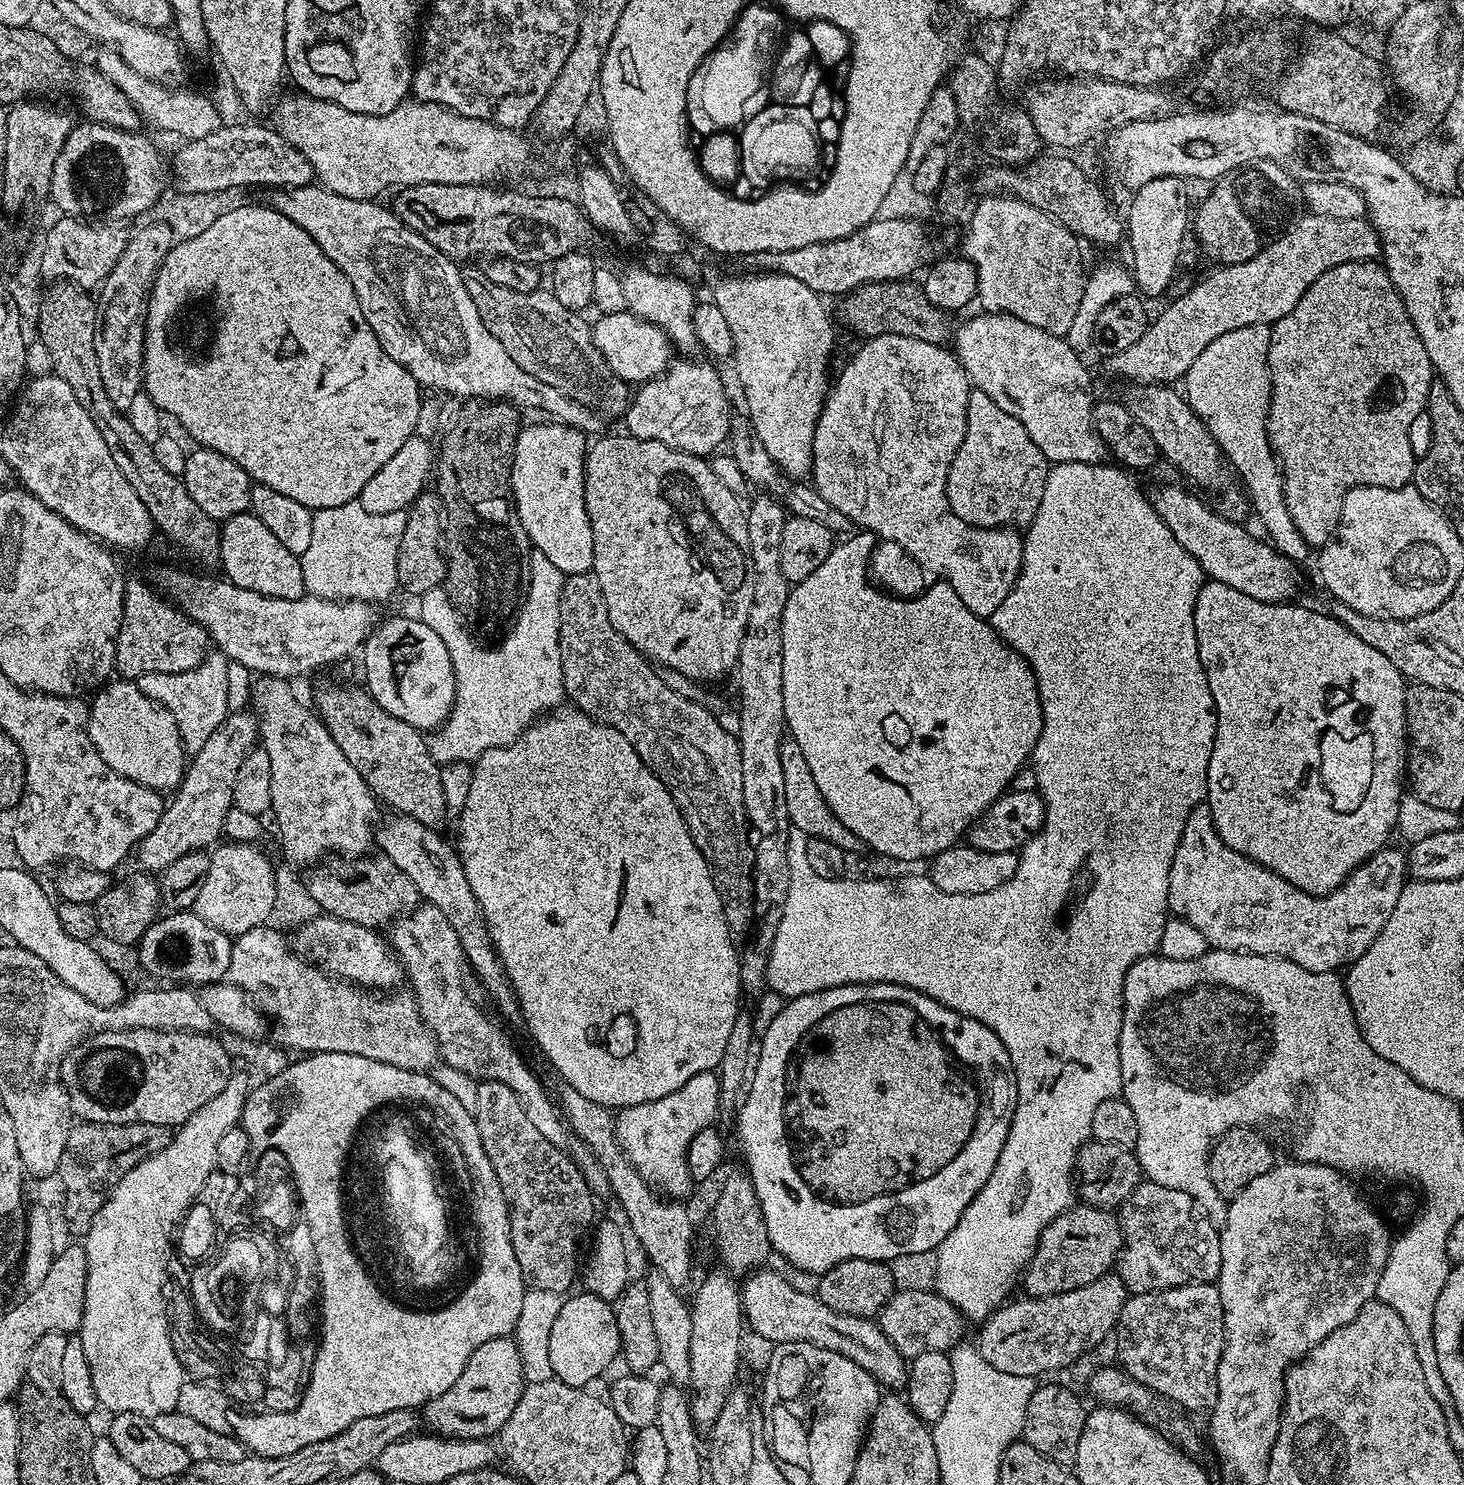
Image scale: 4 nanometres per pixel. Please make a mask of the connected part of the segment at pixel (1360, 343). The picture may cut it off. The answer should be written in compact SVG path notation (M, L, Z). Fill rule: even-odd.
M1370 260L1346 262L1326 270L1322 278L1318 278L1298 298L1298 306L1290 310L1282 318L1271 325L1268 373L1272 379L1272 401L1268 404L1268 441L1272 453L1280 461L1280 472L1284 476L1284 497L1286 510L1290 510L1290 518L1294 518L1294 526L1298 526L1298 534L1313 549L1319 550L1336 534L1340 521L1342 502L1346 494L1362 486L1382 486L1383 488L1405 487L1415 477L1418 457L1410 450L1410 422L1418 418L1428 407L1428 395L1434 383L1434 369L1426 354L1426 346L1422 346L1422 338L1418 338L1418 330L1414 330L1414 322L1410 322L1410 314L1406 314L1406 306L1394 286L1390 282L1390 274L1383 263Z

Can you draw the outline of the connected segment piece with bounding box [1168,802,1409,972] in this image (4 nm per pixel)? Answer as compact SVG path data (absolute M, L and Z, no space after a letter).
M1201 802L1192 811L1190 818L1186 818L1186 826L1182 830L1182 838L1178 842L1178 850L1174 850L1174 858L1170 866L1168 907L1173 917L1190 922L1190 926L1194 926L1194 930L1198 930L1198 934L1202 934L1202 938L1206 938L1213 949L1221 948L1227 952L1249 952L1250 954L1258 954L1259 956L1277 956L1283 960L1294 962L1298 966L1302 966L1302 970L1310 970L1311 972L1336 972L1339 969L1339 964L1341 966L1350 965L1362 954L1366 954L1366 950L1374 942L1374 938L1378 938L1382 926L1386 926L1386 918L1390 918L1394 906L1398 903L1398 894L1402 894L1404 885L1409 879L1407 855L1403 851L1399 852L1398 849L1392 847L1385 846L1381 848L1365 864L1355 868L1346 878L1346 882L1342 882L1340 888L1334 889L1333 892L1325 896L1311 896L1302 890L1298 890L1298 886L1286 882L1286 878L1274 874L1274 870L1270 870L1266 866L1254 862L1242 854L1238 854L1238 850L1230 850L1230 846L1226 846L1226 842L1222 842L1222 838L1214 826L1214 818L1207 803Z

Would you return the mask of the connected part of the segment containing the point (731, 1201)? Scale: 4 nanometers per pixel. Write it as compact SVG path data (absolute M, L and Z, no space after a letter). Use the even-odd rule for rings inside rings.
M747 1171L732 1172L724 1180L716 1201L712 1204L712 1244L720 1255L720 1260L729 1273L751 1274L763 1269L773 1255L772 1243L766 1234L766 1222L762 1206L758 1202L759 1192L754 1190L752 1179Z

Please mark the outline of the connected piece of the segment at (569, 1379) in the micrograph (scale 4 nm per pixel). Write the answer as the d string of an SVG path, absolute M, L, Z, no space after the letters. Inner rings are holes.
M580 1290L577 1296L569 1295L565 1299L562 1310L558 1310L558 1319L550 1329L550 1366L552 1375L564 1384L575 1388L588 1388L591 1380L596 1380L620 1356L620 1335L616 1321L615 1307L602 1297Z

